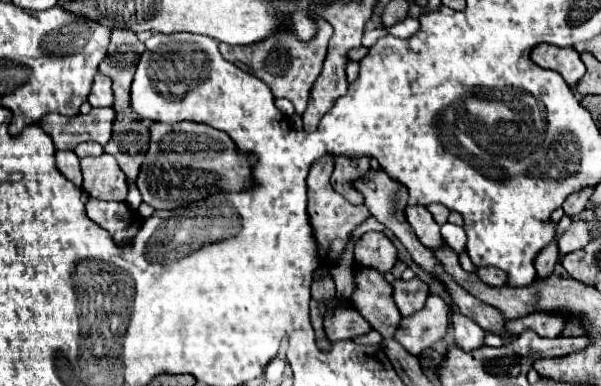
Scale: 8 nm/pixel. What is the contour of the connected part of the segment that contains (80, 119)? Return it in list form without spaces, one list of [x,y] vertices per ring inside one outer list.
[[[92,109],[88,115],[46,115],[38,121],[44,133],[50,135],[56,149],[74,149],[84,141],[96,141],[106,145],[110,141],[110,129],[114,125],[114,109]]]

